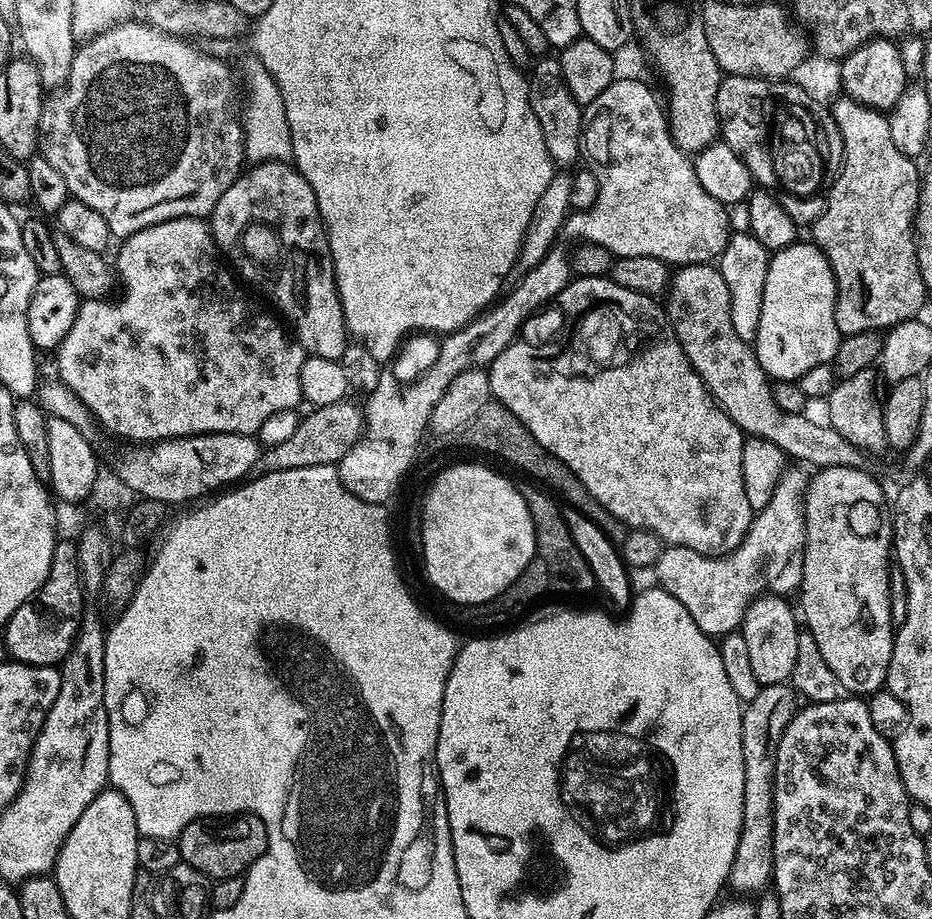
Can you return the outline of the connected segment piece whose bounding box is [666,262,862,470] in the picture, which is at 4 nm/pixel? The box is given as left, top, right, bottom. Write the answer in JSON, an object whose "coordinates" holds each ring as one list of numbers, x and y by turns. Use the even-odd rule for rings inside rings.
{"coordinates":[[715,263,677,267,667,300,666,320,672,326,672,335,678,338,690,366,712,399,741,432,774,442,785,457,792,459,793,456,796,462,806,460,816,470,834,466,861,467,861,449,846,442,838,430,827,423,811,420,808,414,782,410,782,406,774,402,773,381,762,370,753,345,742,342,734,330,734,322,730,322,730,290,726,290,726,278,722,278]]}

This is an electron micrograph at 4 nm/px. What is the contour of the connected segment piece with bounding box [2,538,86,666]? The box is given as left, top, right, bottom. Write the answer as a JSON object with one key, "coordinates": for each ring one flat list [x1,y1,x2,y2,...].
{"coordinates":[[64,538,57,539,50,562,50,574,46,578,46,582,28,603,18,606,18,610,14,610,14,614,8,619,7,624,3,625,2,639,8,647,9,657,22,664,59,665,74,642,78,622,82,618,85,607,86,597,80,583,80,549,73,541,71,544,70,541,64,540]]}

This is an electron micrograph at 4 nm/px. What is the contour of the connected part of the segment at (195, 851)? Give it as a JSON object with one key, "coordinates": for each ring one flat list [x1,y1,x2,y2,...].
{"coordinates":[[251,814,205,816,187,824,179,834,180,859,213,881,244,876,248,867,268,848,268,831,258,817]]}

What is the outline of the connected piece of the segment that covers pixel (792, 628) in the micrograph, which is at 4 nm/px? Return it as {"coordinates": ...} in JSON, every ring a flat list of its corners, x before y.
{"coordinates":[[780,594,759,596,746,610,744,623,738,629,746,638,746,647,750,650,750,666,754,670,754,678,758,678,762,686,791,681,794,661,798,658,798,638,802,628,794,608,792,613,791,606,784,600,787,599]]}

